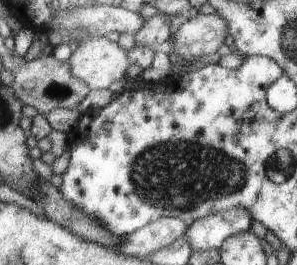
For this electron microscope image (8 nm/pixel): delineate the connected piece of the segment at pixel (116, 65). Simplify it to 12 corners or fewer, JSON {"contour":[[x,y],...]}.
{"contour":[[106,37],[73,49],[66,62],[90,89],[107,89],[131,65]]}

